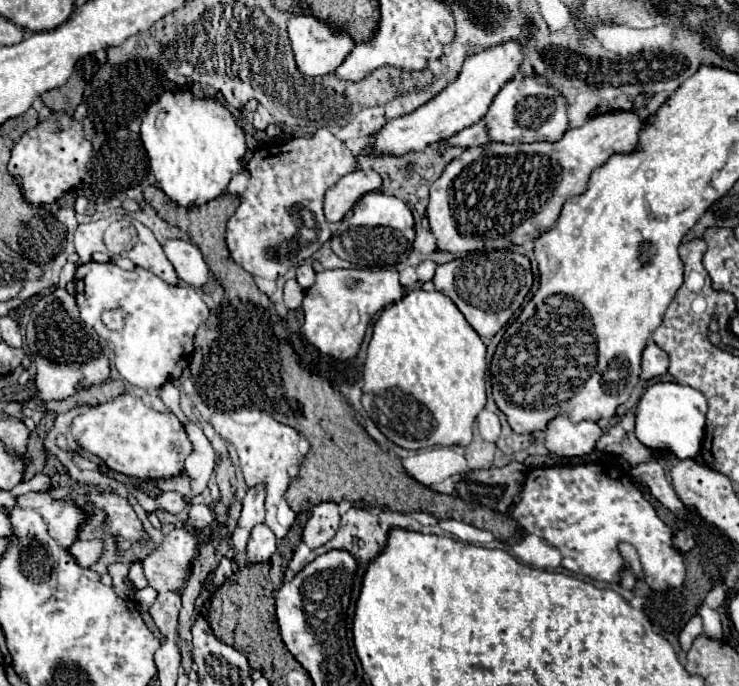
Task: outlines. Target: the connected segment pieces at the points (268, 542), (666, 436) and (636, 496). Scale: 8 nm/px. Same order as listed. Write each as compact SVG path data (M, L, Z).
M256 524L248 540L248 560L268 562L274 552L276 552L276 536L266 524Z
M656 382L640 398L636 408L636 438L652 450L670 450L680 460L700 452L706 420L706 398L702 392L676 382Z
M596 463L580 464L580 466L553 466L536 468L534 482L524 482L522 500L514 508L512 518L530 534L536 534L556 546L562 554L562 568L590 576L602 582L620 582L620 572L624 568L624 560L616 548L618 542L630 542L638 554L644 568L646 582L652 590L680 588L684 582L684 556L672 544L672 530L658 518L652 504L636 490L635 483L628 474L618 472L614 468L604 468Z

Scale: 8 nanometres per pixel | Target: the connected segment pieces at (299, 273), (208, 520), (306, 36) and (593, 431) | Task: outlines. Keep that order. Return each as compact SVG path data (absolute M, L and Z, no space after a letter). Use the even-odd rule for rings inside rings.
M300 264L296 268L296 282L300 284L300 288L310 288L314 284L314 270L310 264Z
M192 504L190 514L188 514L188 522L194 528L208 528L214 524L214 516L206 504Z
M292 16L288 20L288 38L296 60L296 70L304 76L326 76L344 62L344 58L350 54L354 42L348 38L348 34L336 34L330 26L324 26L324 22L316 22L316 18L304 18L304 16Z
M558 416L546 428L546 448L558 456L584 456L596 448L602 434L596 422L570 422L568 416Z

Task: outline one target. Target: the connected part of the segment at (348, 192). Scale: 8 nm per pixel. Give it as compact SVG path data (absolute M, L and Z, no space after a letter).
M356 170L346 174L324 198L326 220L340 222L364 194L380 190L380 186L382 178L374 170Z

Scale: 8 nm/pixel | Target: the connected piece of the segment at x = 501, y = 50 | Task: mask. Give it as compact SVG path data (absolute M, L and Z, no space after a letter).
M516 40L502 42L498 46L486 48L470 56L464 62L458 78L452 84L448 84L440 94L430 98L426 104L418 106L414 112L388 120L378 132L374 132L370 142L372 150L380 156L382 154L404 156L408 152L422 152L426 146L442 142L454 136L456 132L480 122L486 116L498 90L510 78L514 78L514 74L520 70L522 64L524 64L524 44Z

